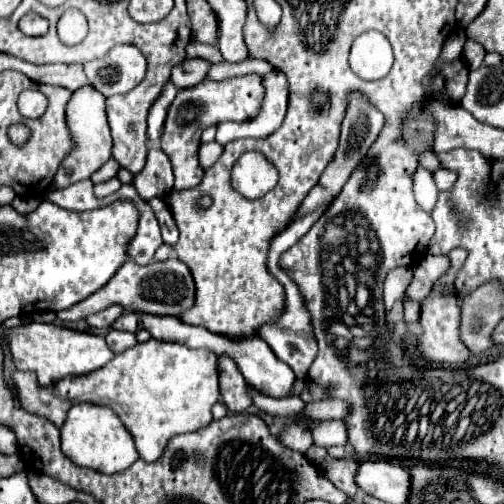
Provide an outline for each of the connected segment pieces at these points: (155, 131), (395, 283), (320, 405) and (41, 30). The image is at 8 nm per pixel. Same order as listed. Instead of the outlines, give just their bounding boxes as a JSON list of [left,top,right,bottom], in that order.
[[147,82,177,140],[385,268,413,312],[305,398,349,420],[17,14,49,36]]

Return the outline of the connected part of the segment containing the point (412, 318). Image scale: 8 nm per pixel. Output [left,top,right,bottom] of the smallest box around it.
[403,300,421,324]

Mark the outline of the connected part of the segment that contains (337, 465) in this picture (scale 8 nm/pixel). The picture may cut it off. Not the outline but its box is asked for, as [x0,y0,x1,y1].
[321,458,359,498]

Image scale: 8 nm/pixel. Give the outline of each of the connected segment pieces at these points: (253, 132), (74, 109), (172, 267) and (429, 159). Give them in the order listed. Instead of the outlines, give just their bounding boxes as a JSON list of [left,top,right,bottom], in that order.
[[201,72,289,144],[51,86,113,188],[57,258,195,322],[421,152,441,172]]

